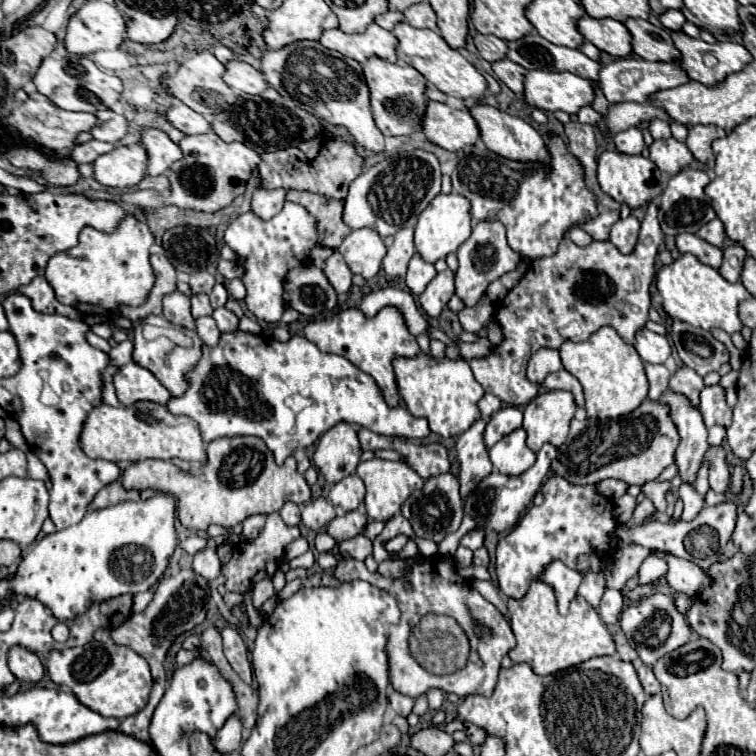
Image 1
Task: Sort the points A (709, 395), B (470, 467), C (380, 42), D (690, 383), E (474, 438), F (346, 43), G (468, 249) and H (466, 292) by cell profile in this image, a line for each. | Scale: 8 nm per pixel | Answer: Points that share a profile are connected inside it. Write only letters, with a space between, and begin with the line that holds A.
A
B E
C F
D
G H

